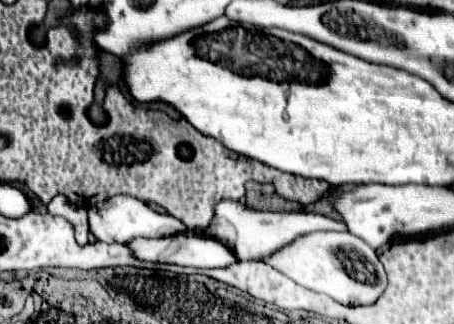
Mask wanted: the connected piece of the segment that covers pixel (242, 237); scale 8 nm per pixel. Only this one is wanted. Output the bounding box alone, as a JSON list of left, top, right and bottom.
[207,199,347,259]

